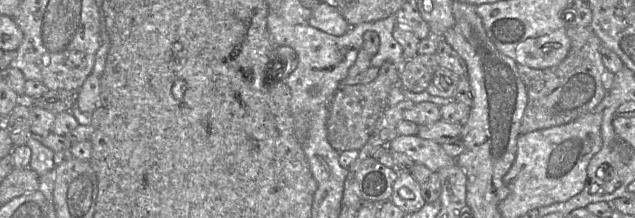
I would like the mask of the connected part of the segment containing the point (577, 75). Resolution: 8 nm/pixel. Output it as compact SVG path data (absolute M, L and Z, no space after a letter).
M568 27L571 40L568 56L558 65L546 69L534 69L517 64L524 82L528 101L520 126L520 134L567 124L594 112L607 94L602 75L607 71L600 54L601 40L590 27Z

